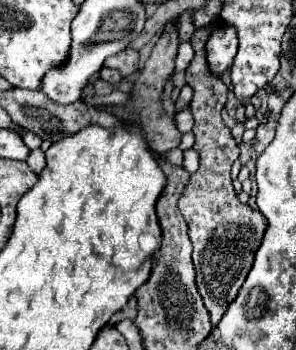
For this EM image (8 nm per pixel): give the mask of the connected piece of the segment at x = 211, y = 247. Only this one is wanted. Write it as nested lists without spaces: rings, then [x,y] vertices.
[[[216,22],[198,28],[190,40],[196,56],[186,70],[186,82],[194,88],[194,98],[190,102],[190,108],[194,116],[192,132],[196,136],[194,150],[200,154],[200,168],[198,172],[192,174],[178,202],[178,208],[182,210],[188,222],[188,234],[194,246],[192,260],[196,268],[196,284],[210,312],[212,326],[216,326],[216,322],[222,318],[228,304],[236,298],[242,282],[250,272],[254,254],[260,248],[266,232],[266,218],[262,216],[262,212],[238,200],[230,178],[230,168],[232,162],[240,156],[240,148],[230,128],[222,122],[220,116],[228,98],[228,88],[218,76],[210,74],[206,64],[206,42],[216,28],[218,28]]]

